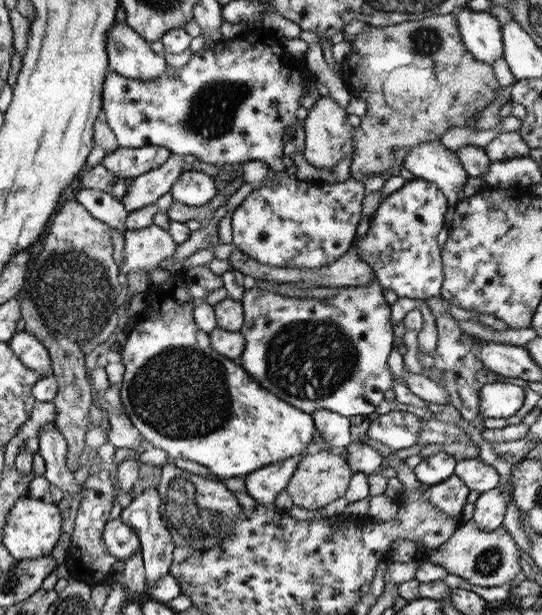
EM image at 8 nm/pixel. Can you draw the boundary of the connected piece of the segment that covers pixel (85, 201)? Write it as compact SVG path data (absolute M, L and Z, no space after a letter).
M95 188L79 189L75 200L89 214L107 224L108 227L124 232L124 218L128 214L123 210L123 203L113 195Z

